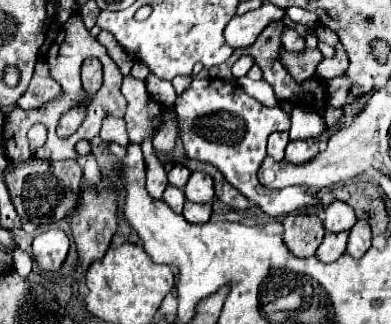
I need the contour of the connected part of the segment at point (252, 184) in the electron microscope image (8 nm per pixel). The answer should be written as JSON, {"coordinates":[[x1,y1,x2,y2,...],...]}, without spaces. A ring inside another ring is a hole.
{"coordinates":[[194,79,192,85,178,95,178,133,184,143,184,151,190,159,212,163,222,171,226,181,234,185,248,201,260,207,270,217,284,217,302,209,324,205,324,201,300,187,288,187,272,191,260,185,256,173,266,157,266,139,274,131,288,131,290,119,280,107,266,107,250,97,238,83,220,81,212,85,212,79]]}

